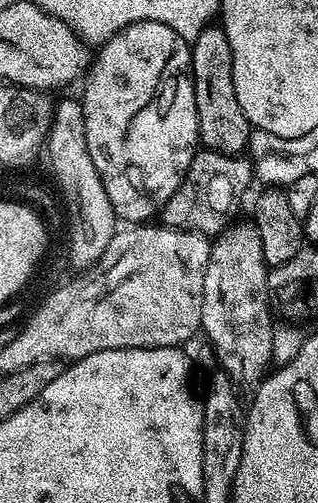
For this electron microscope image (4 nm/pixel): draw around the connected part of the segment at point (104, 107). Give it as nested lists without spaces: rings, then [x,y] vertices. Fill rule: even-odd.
[[[137,22],[131,26],[125,26],[120,32],[116,32],[107,42],[97,47],[92,61],[85,75],[86,91],[80,94],[82,111],[84,112],[84,136],[88,140],[88,156],[92,156],[92,164],[96,164],[96,172],[100,172],[100,180],[104,184],[104,192],[108,192],[108,200],[114,209],[115,219],[126,224],[146,224],[150,218],[157,215],[168,204],[172,192],[180,188],[180,184],[186,175],[186,169],[192,164],[194,155],[200,149],[198,137],[198,117],[196,116],[196,96],[194,95],[194,80],[190,73],[190,47],[191,43],[185,42],[177,32],[166,24],[159,22]]]

